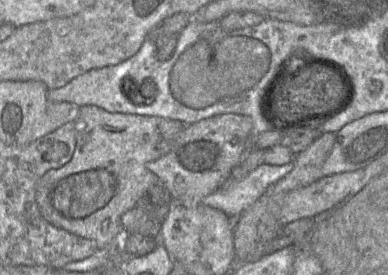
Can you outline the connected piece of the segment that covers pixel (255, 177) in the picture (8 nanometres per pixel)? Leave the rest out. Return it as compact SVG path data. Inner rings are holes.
M263 163L236 183L225 181L218 190L204 197L201 204L223 211L234 230L243 211L291 170L291 163L275 166Z

